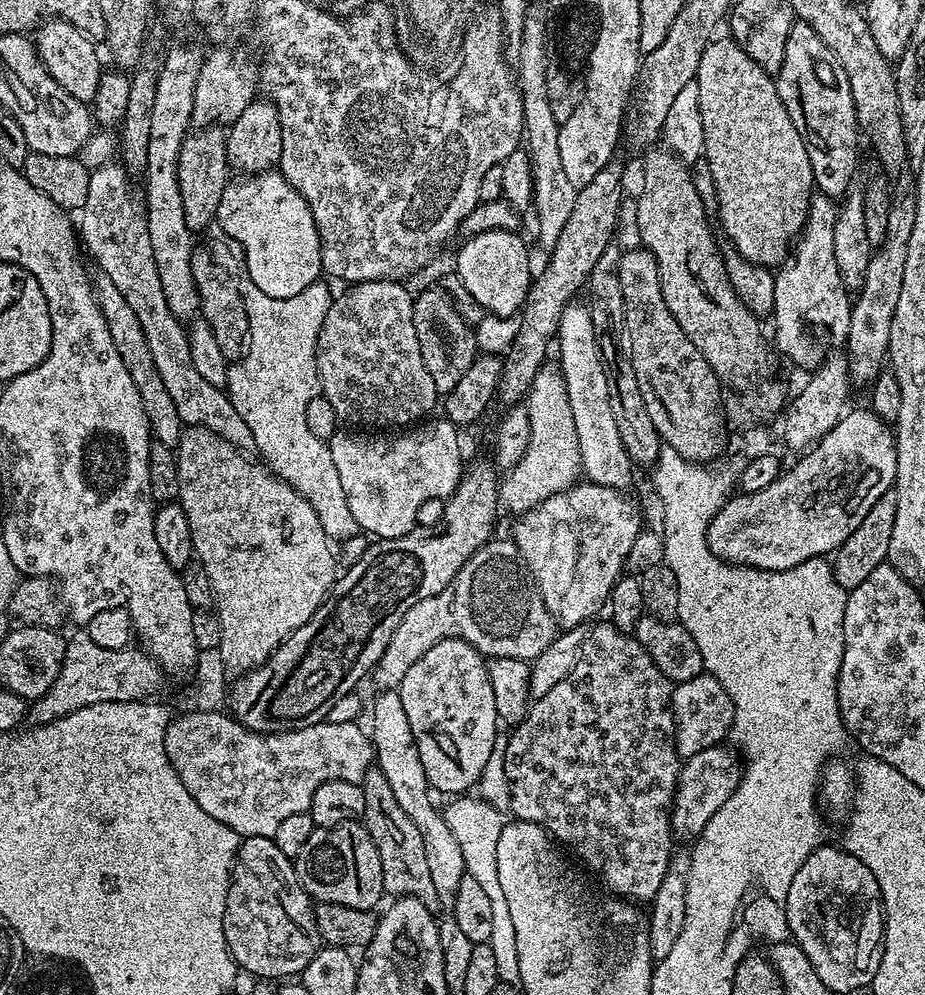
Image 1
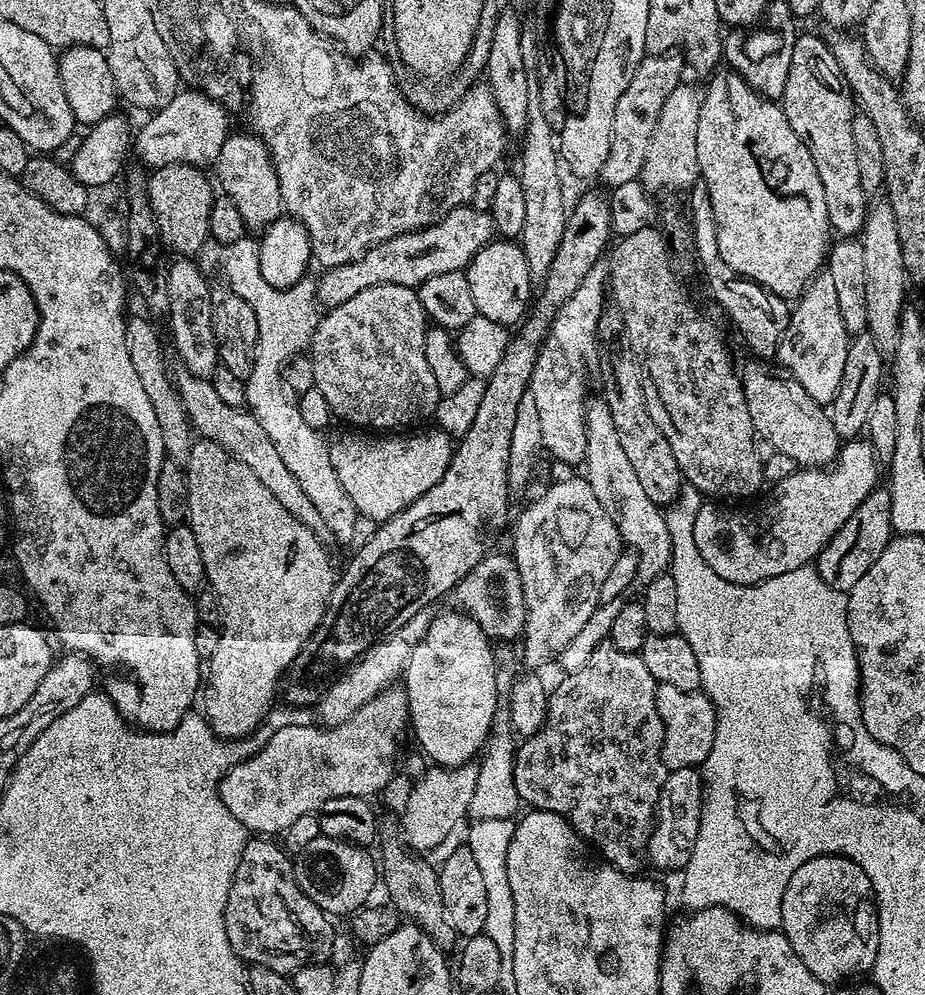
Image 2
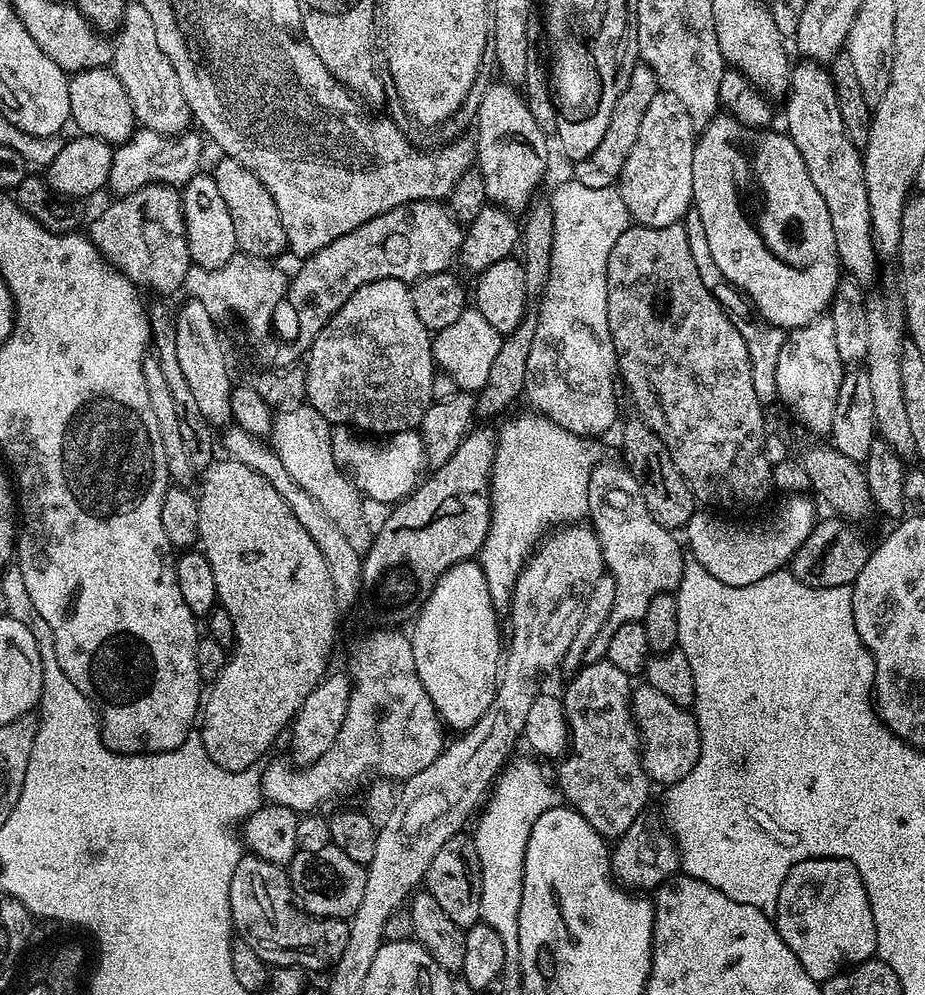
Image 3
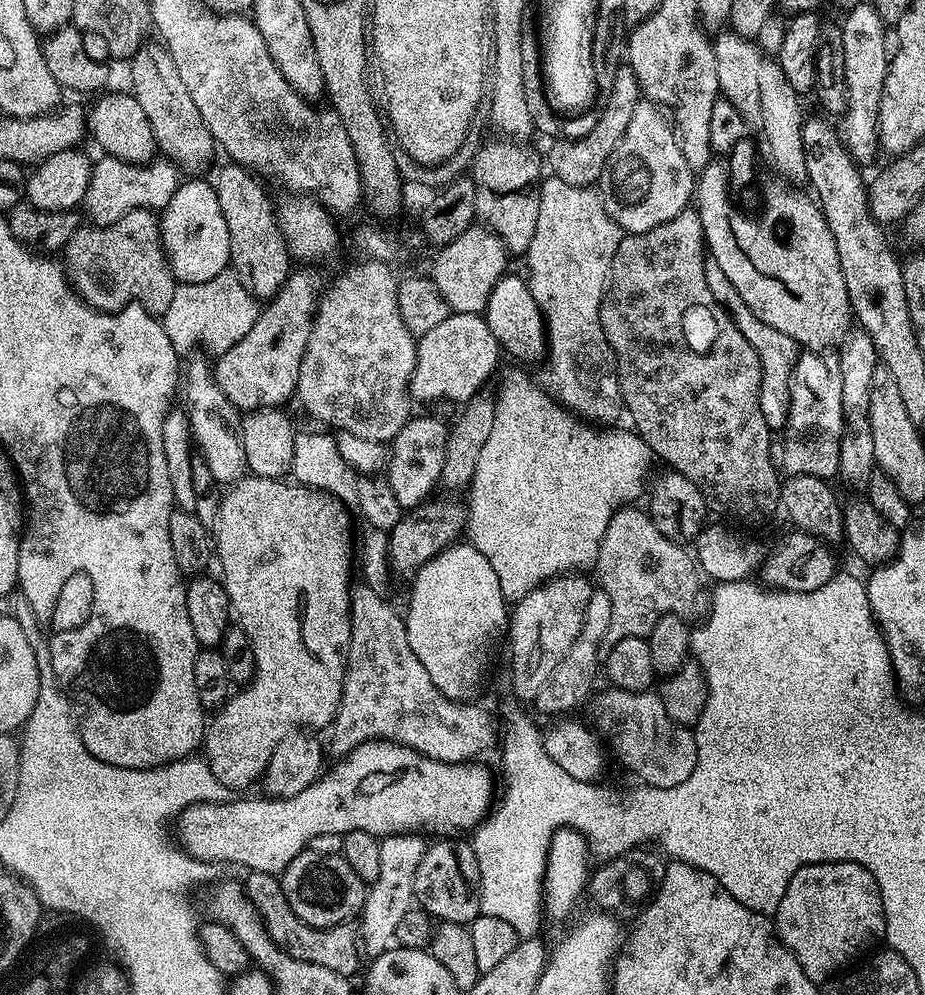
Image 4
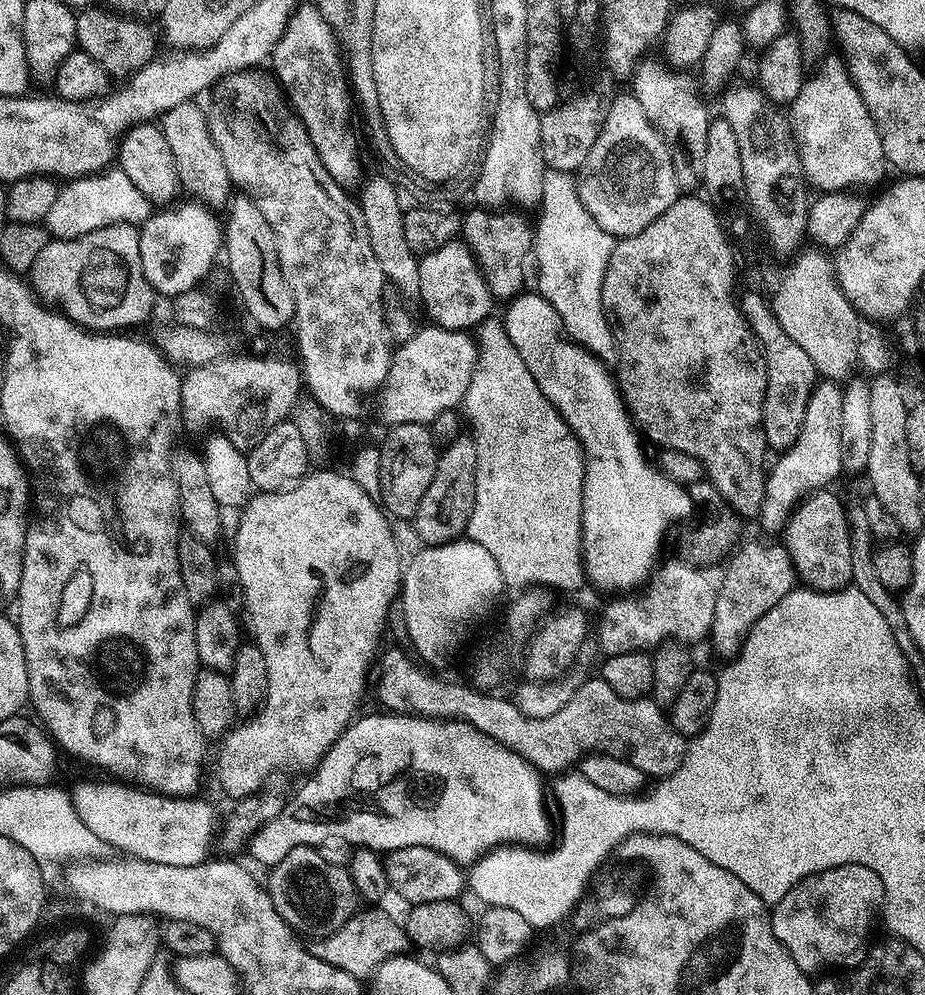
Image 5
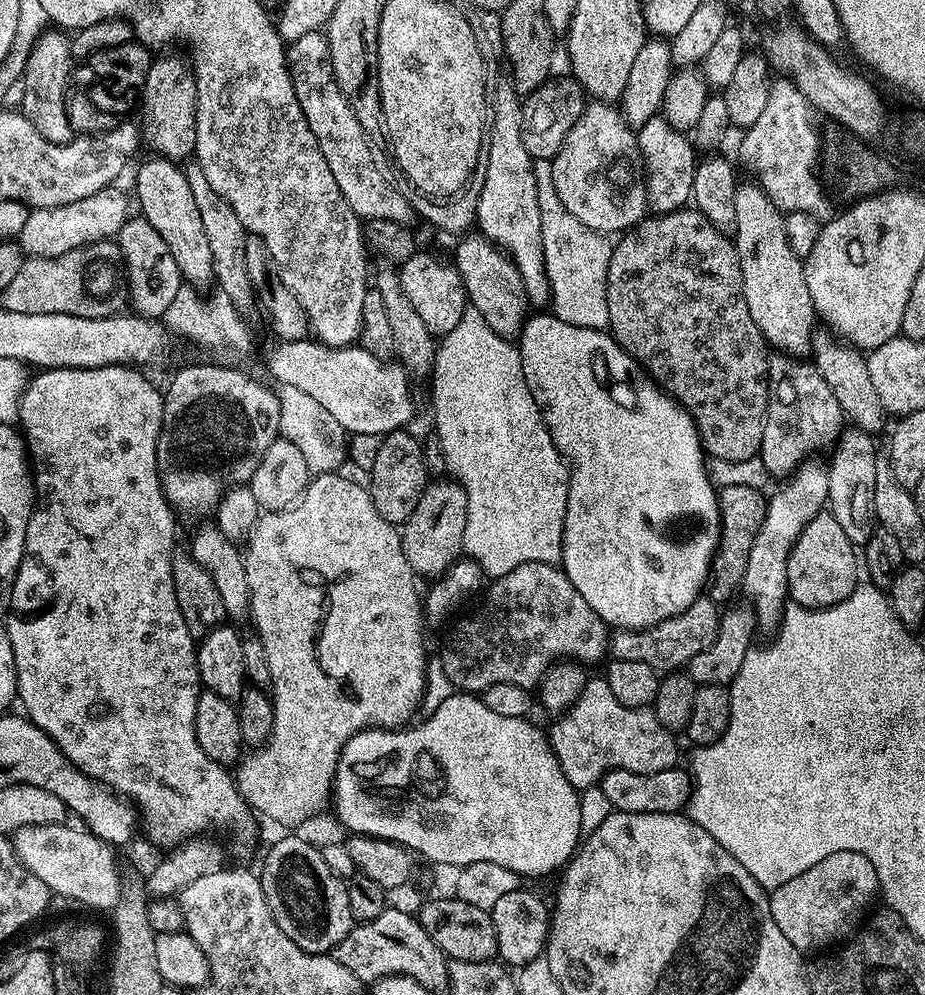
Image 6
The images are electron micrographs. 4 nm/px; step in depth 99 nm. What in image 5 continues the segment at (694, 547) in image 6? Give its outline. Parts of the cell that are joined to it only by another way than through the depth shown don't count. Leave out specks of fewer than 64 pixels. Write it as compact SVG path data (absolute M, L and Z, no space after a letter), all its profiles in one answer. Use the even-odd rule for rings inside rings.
M529 290L521 291L519 296L514 296L511 300L507 301L505 308L508 309L502 314L502 321L504 323L506 335L508 335L510 342L514 346L514 350L518 352L518 358L522 358L522 362L526 362L526 370L530 370L534 382L538 382L538 390L542 390L542 394L545 398L556 407L560 417L567 422L570 426L570 430L579 438L580 445L584 448L584 489L582 490L582 550L584 551L584 575L589 585L593 584L596 588L605 588L606 591L612 592L608 594L631 593L634 589L643 585L645 581L653 575L654 569L661 559L660 547L664 544L664 535L667 534L668 527L670 527L675 520L681 519L680 521L683 521L685 517L691 513L692 500L688 496L688 489L685 485L672 481L656 464L655 466L648 464L647 458L644 457L644 448L640 445L640 440L642 441L641 433L638 431L637 425L634 423L628 409L624 406L624 397L620 394L613 373L609 371L609 369L608 372L604 369L607 367L602 360L565 338L562 335L560 319L554 310L554 306L550 306L550 302L546 302L546 298L542 298L539 291L528 291Z

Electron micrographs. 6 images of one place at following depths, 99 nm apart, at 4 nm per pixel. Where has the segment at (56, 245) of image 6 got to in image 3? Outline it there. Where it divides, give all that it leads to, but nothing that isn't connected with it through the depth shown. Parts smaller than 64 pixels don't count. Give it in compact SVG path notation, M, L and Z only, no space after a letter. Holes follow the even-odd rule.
M137 130L131 138L113 151L110 178L107 187L116 191L117 197L129 196L148 184L189 184L201 171L200 159L204 156L201 133L196 130L182 132L178 136L163 136L157 132Z

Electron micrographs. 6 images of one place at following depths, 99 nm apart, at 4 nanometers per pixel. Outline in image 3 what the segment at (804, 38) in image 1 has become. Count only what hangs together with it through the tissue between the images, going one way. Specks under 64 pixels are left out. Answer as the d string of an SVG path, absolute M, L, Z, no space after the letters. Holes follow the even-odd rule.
M804 60L800 65L797 63L792 69L792 79L788 81L786 103L788 103L784 108L784 116L788 119L786 135L792 139L794 146L798 146L798 154L802 154L802 162L806 162L806 170L810 170L810 179L814 181L814 187L826 201L826 210L830 210L830 226L834 226L834 242L838 246L840 267L851 279L861 282L872 280L876 276L878 253L872 237L870 198L866 198L864 158L861 149L856 148L847 137L831 71L814 60Z

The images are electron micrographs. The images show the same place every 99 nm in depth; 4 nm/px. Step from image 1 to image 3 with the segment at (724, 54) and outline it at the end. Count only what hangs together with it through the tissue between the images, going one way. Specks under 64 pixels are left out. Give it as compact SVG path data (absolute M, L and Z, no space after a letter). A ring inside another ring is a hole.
M717 114L713 116L710 123L707 124L706 127L697 135L696 137L696 145L694 146L694 186L692 187L692 203L694 205L694 211L700 215L702 218L702 227L706 229L706 246L710 246L710 254L714 258L714 263L718 265L718 270L722 270L722 274L730 281L730 283L739 288L741 292L744 293L745 297L750 301L751 307L753 309L756 308L761 312L759 315L763 317L767 323L771 324L774 328L783 328L785 330L791 330L794 328L801 328L802 326L806 326L810 322L814 322L815 320L821 319L829 311L830 305L832 303L832 299L836 294L836 288L840 284L842 279L842 269L840 267L840 259L838 258L838 246L834 242L834 226L830 226L830 210L826 210L826 201L823 200L822 194L818 194L818 190L814 187L814 181L810 179L810 170L806 170L806 162L802 162L802 154L798 154L798 146L794 146L794 142L790 139L783 131L780 132L768 132L772 130L764 130L759 133L760 136L756 141L752 144L752 168L756 171L756 184L760 187L760 192L764 195L764 201L760 204L760 213L756 216L756 196L752 193L752 180L748 176L744 176L744 167L748 164L748 156L744 153L744 135L746 135L746 129L743 124L740 124L735 116L729 116L727 114Z

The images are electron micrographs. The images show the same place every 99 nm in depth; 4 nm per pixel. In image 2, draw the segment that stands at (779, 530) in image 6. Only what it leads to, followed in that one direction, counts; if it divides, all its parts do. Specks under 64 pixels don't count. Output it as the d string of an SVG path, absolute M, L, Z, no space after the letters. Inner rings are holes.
M824 270L809 280L791 305L788 325L780 345L776 347L775 359L779 367L785 368L795 380L802 382L802 390L806 390L814 402L828 406L838 392L849 341L850 334L842 322L842 310L838 310L834 278L830 278L828 271Z

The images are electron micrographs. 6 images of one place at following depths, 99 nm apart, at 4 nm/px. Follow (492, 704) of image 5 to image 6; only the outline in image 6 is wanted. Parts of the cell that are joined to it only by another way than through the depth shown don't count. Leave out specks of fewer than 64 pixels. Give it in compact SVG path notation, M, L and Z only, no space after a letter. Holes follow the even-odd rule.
M589 679L582 694L567 712L557 715L550 731L552 753L558 758L566 782L578 790L593 787L600 777L612 768L630 770L638 774L654 774L677 767L677 737L658 722L651 707L622 706L610 694L607 679Z

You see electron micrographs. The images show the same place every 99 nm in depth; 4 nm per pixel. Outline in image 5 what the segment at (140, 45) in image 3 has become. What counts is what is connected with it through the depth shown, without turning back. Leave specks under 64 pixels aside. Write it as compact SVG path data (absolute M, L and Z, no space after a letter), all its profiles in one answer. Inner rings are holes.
M196 102L179 104L159 117L158 127L160 127L162 134L166 138L166 146L170 148L170 154L174 160L176 176L180 180L181 189L183 189L185 193L188 191L189 194L192 195L189 197L195 198L199 203L207 204L209 209L223 209L229 202L230 195L234 190L234 185L232 179L228 177L226 162L222 162L222 154L218 154L218 146L214 146L214 140L210 138L208 117L205 109L200 109L199 106L196 105Z

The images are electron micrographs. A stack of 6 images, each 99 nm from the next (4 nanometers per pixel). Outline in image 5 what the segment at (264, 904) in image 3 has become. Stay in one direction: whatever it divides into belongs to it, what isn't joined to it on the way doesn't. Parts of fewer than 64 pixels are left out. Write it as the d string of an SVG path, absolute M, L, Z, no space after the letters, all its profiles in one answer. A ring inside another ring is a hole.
M357 910L338 930L328 932L325 940L316 940L310 944L314 958L322 958L330 962L338 970L346 970L357 978L371 977L376 967L386 962L392 956L403 956L409 951L408 935L404 932L404 925L399 919L387 916L380 910Z

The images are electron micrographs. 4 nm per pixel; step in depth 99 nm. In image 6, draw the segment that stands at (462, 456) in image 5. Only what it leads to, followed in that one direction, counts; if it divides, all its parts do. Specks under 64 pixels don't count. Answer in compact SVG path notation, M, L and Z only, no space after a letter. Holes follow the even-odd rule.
M455 478L433 479L418 498L414 514L402 525L400 541L406 554L406 562L417 577L445 575L446 569L461 555L466 534L466 490ZM436 480L436 481L435 481Z

